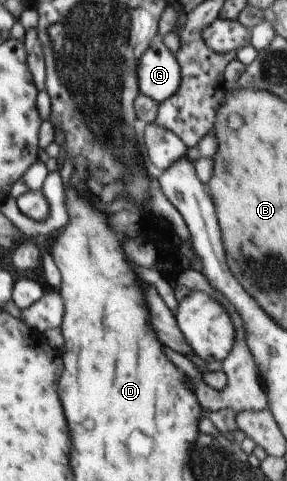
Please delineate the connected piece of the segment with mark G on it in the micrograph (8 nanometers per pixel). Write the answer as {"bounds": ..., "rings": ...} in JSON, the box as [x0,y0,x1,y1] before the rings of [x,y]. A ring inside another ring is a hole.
{"bounds":[138,35,180,103],"rings":[[[158,35],[151,39],[146,53],[140,59],[138,78],[140,93],[158,103],[172,97],[180,87],[180,64],[171,48]]]}

